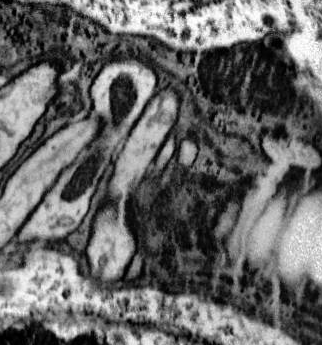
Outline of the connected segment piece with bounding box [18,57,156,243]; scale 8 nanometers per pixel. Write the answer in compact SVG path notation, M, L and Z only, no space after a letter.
M122 59L122 61L110 61L104 65L104 69L98 73L90 87L90 99L92 99L92 119L100 121L100 131L86 147L80 157L62 171L54 187L44 195L42 203L34 209L30 219L24 223L24 227L18 231L18 241L60 241L68 237L78 225L82 223L84 215L88 213L90 199L96 191L96 185L100 177L104 175L106 167L112 163L114 151L122 139L128 137L136 121L140 119L142 111L150 103L150 99L156 95L156 73L152 67L138 59Z

